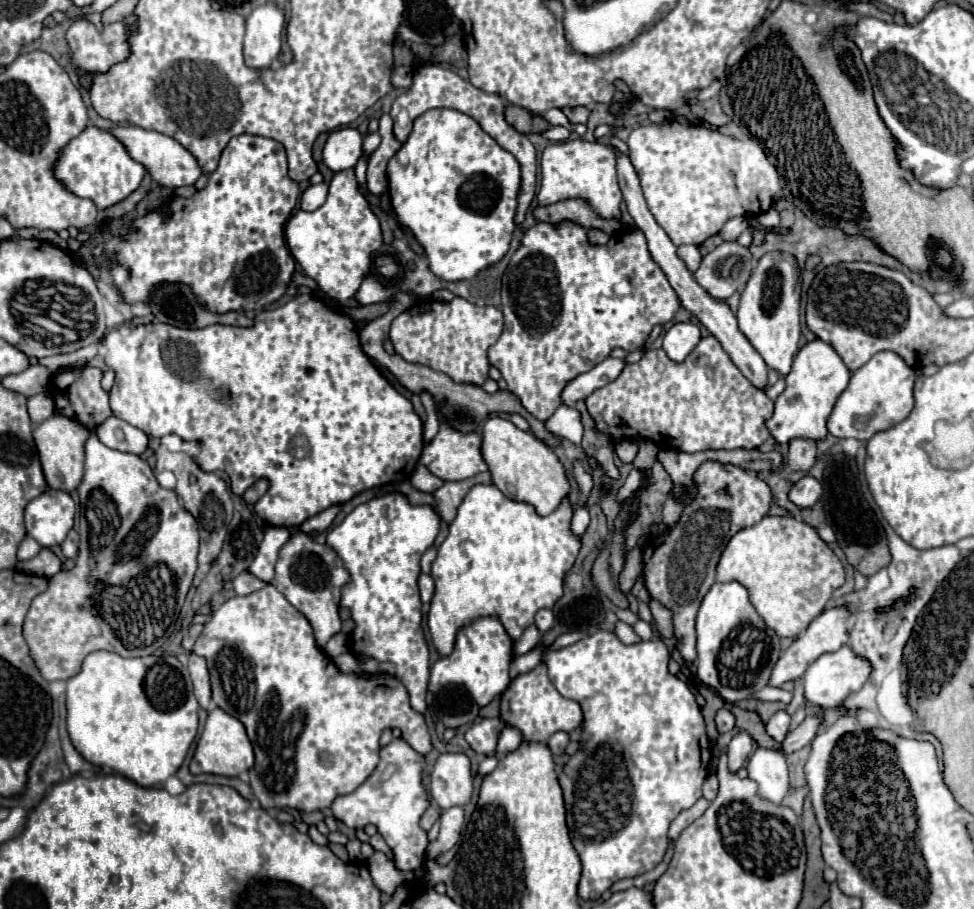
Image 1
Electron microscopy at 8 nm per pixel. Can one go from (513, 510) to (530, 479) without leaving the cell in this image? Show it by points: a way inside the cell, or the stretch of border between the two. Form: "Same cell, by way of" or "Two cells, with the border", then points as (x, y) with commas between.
Two cells, with the border (492, 483), (510, 499), (533, 505), (541, 516), (549, 515), (552, 511), (555, 511), (564, 497), (572, 497)

